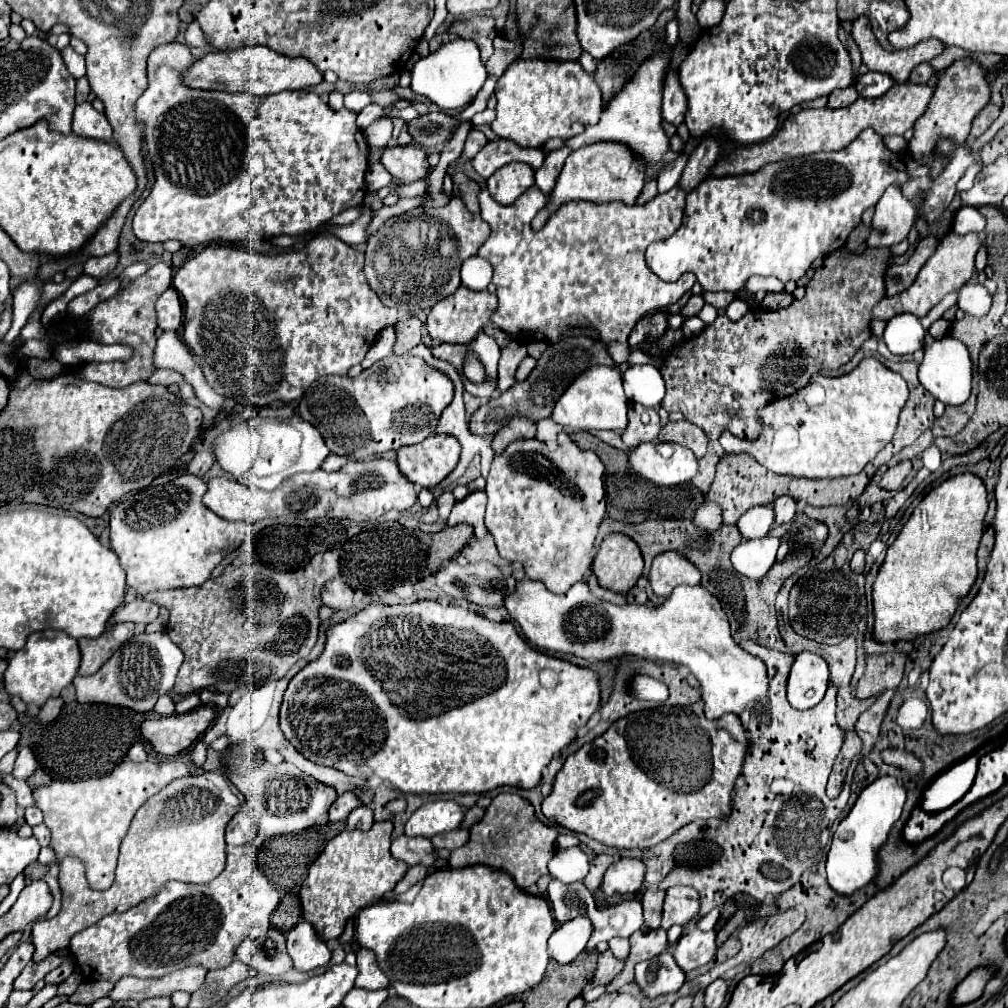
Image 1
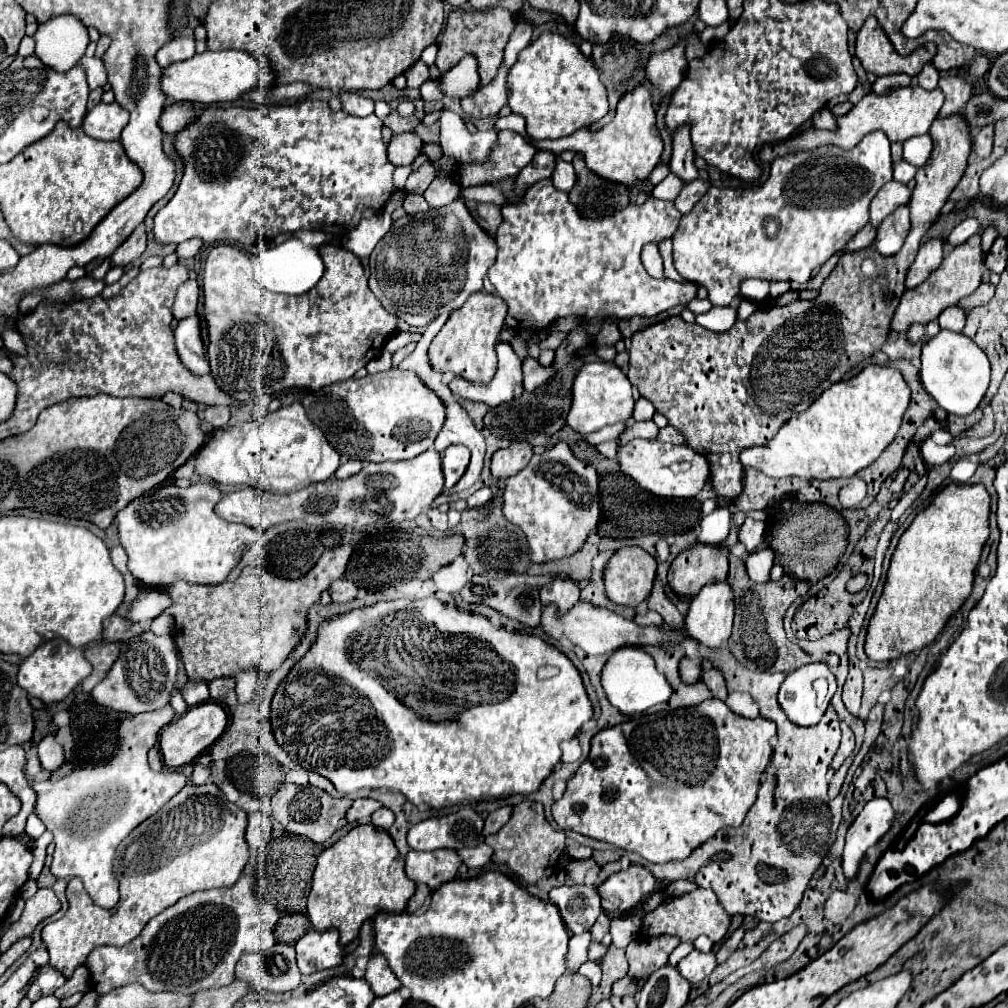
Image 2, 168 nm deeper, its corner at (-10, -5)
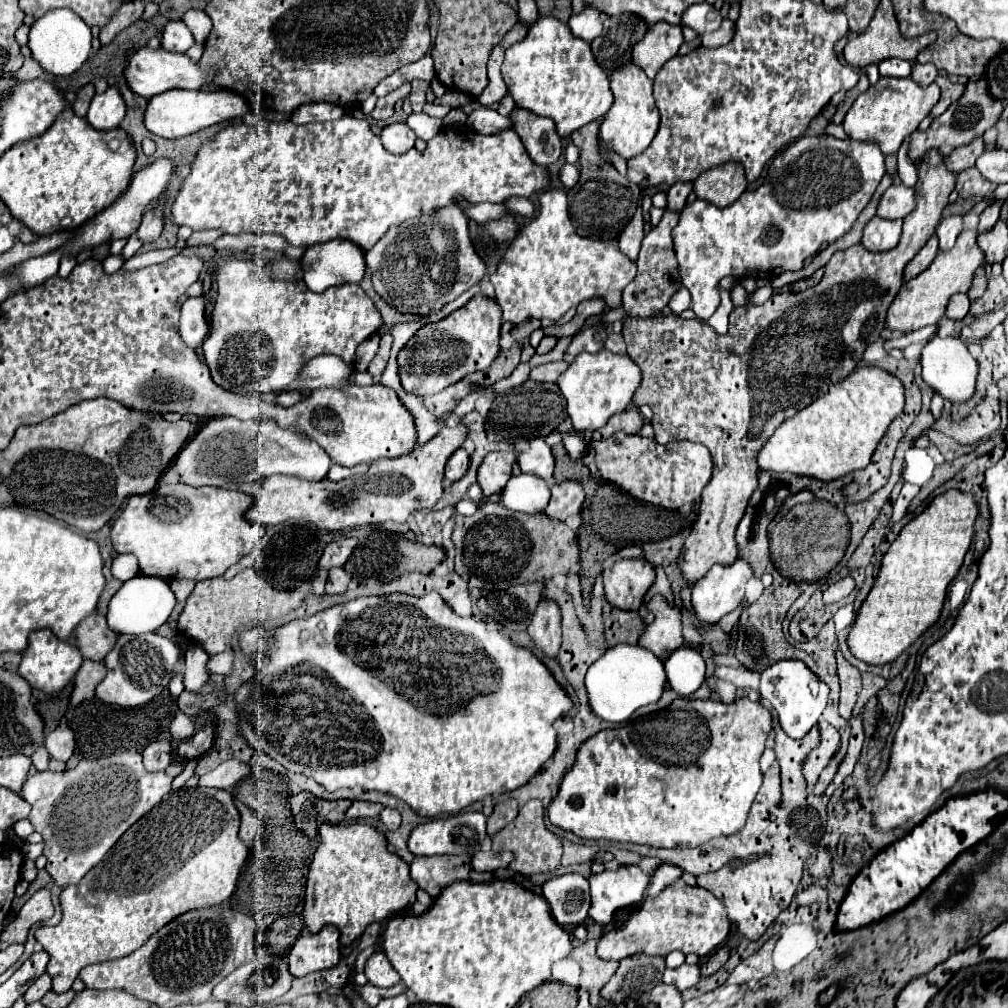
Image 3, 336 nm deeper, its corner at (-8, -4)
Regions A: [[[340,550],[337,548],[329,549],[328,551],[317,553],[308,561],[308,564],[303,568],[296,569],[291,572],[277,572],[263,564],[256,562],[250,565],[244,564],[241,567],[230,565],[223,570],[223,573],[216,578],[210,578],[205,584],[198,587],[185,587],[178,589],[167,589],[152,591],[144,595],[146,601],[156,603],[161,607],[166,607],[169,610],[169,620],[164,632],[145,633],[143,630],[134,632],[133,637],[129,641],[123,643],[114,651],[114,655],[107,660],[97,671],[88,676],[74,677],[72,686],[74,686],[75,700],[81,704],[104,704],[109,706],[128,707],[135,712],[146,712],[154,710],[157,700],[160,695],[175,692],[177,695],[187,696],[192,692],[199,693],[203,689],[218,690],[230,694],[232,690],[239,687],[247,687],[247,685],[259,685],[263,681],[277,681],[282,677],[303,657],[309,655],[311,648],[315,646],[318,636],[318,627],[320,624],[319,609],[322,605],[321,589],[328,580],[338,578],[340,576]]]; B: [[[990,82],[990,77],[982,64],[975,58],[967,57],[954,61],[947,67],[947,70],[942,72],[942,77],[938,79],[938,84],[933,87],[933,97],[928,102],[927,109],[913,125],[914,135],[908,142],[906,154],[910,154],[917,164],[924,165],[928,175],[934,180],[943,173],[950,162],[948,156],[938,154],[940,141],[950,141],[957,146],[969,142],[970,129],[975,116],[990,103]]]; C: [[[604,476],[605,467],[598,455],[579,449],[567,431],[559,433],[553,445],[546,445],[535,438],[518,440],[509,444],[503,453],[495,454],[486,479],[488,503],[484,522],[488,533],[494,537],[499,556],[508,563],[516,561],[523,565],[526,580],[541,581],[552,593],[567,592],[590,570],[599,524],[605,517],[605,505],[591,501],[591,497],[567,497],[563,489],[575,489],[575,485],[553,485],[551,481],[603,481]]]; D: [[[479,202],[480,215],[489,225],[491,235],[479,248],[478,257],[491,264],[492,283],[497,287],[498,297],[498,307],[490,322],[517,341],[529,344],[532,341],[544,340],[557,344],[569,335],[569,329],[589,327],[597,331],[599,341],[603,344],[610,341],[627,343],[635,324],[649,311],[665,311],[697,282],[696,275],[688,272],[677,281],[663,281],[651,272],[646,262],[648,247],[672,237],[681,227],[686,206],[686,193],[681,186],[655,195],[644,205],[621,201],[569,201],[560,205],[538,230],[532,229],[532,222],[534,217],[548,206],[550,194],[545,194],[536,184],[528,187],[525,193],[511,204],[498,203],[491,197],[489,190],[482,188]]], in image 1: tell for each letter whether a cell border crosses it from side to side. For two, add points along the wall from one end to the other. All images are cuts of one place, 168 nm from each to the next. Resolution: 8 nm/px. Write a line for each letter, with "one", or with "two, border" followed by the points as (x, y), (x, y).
A: two, border (165, 630), (170, 640), (183, 655), (183, 660), (176, 673), (171, 690)
B: one
C: one
D: one

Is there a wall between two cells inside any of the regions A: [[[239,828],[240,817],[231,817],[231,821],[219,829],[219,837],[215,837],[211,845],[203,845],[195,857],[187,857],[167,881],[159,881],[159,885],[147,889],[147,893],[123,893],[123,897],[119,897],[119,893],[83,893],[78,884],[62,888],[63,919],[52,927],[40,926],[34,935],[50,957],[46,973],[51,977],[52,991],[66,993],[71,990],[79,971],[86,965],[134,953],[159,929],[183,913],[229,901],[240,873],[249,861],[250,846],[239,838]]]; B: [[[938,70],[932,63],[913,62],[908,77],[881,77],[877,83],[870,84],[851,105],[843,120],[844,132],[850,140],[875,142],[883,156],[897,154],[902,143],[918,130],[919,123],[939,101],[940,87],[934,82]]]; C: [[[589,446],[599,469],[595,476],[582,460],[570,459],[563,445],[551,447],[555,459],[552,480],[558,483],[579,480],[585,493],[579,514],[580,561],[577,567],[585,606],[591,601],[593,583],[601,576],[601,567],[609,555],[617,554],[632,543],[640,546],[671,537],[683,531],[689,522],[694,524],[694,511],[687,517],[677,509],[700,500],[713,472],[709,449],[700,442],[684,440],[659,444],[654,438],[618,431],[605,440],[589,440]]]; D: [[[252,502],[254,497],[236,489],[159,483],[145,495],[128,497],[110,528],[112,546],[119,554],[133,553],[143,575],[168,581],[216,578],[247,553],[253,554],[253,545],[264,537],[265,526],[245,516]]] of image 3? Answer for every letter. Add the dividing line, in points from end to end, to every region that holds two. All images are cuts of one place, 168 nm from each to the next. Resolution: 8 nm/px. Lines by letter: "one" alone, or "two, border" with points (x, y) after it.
A: one
B: two, border (909, 76), (921, 86), (926, 86), (933, 82)
C: two, border (598, 473), (604, 481), (614, 484), (637, 499), (676, 510)
D: one

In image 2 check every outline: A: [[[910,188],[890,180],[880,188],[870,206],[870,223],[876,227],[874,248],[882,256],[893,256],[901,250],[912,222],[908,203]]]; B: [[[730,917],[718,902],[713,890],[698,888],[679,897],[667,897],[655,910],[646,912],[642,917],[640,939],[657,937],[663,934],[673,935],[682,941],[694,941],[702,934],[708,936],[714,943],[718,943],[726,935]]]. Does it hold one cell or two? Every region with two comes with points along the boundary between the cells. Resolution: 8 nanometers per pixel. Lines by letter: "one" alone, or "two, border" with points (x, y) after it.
A: two, border (907, 203), (899, 205), (876, 227)
B: one

